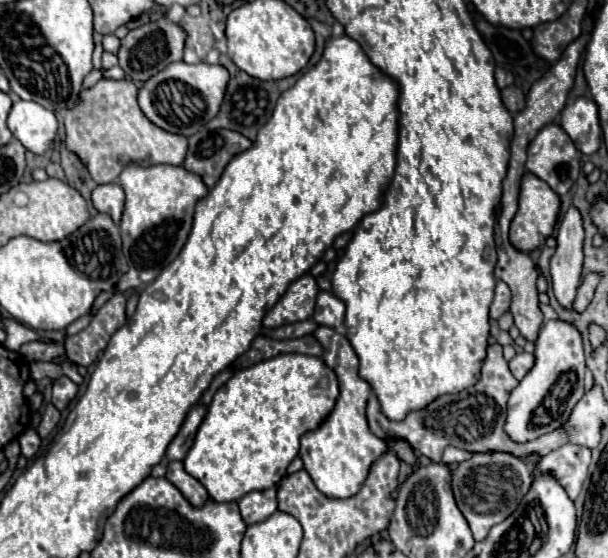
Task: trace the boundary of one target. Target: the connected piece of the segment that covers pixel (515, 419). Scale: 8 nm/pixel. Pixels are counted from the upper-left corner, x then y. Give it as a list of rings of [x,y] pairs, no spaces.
[[[550,320],[542,326],[540,334],[538,334],[538,340],[536,340],[536,352],[534,352],[534,366],[532,370],[518,382],[518,386],[510,392],[510,398],[508,398],[508,406],[506,406],[506,422],[504,422],[504,432],[508,434],[508,438],[512,442],[518,442],[518,444],[526,444],[530,440],[536,440],[540,438],[542,434],[550,432],[552,430],[552,424],[548,426],[532,426],[530,424],[530,418],[532,418],[532,412],[534,408],[544,400],[544,396],[550,392],[552,384],[562,378],[566,378],[566,382],[570,384],[572,392],[570,396],[566,398],[564,402],[564,412],[560,414],[562,422],[570,416],[572,408],[576,406],[576,402],[584,396],[584,376],[586,376],[586,364],[584,364],[584,352],[582,352],[582,340],[580,340],[580,334],[576,332],[576,328],[572,328],[570,324],[566,322],[560,322],[560,320]]]

